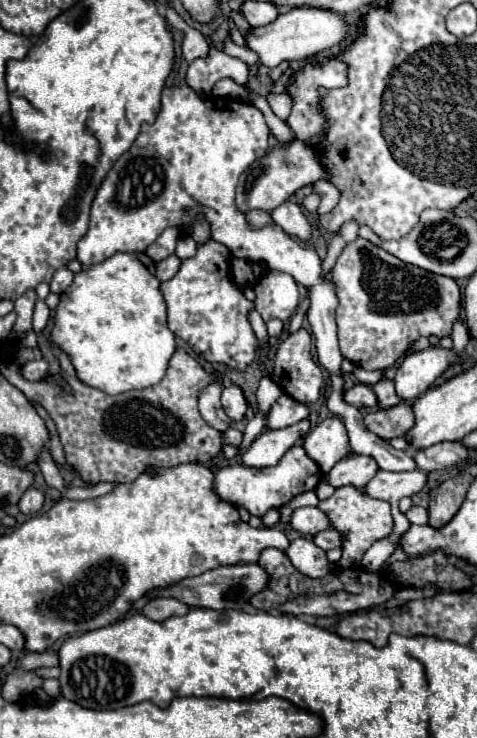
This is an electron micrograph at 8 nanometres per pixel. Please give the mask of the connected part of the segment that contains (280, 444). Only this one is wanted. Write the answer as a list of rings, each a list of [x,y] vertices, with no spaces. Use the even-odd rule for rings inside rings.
[[[300,421],[292,427],[284,427],[284,429],[268,429],[264,431],[260,437],[256,437],[252,441],[252,445],[242,453],[242,465],[246,467],[254,467],[254,469],[264,469],[264,467],[274,467],[284,453],[300,443],[300,439],[308,433],[310,429],[310,421]]]

